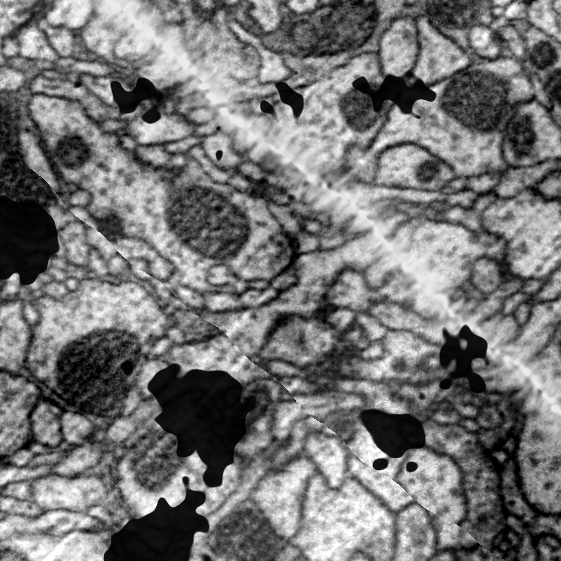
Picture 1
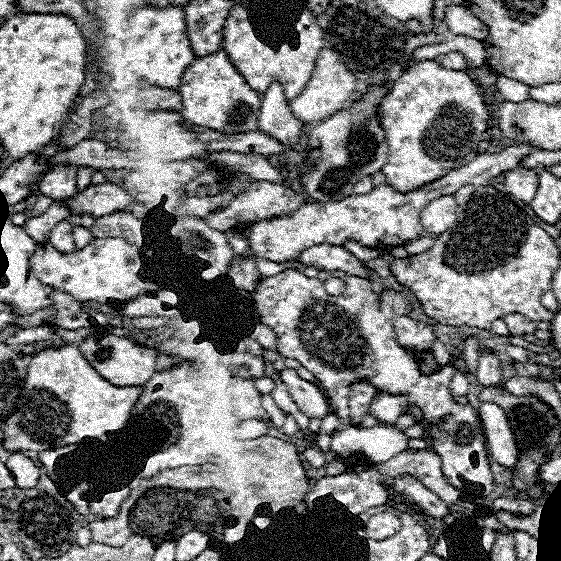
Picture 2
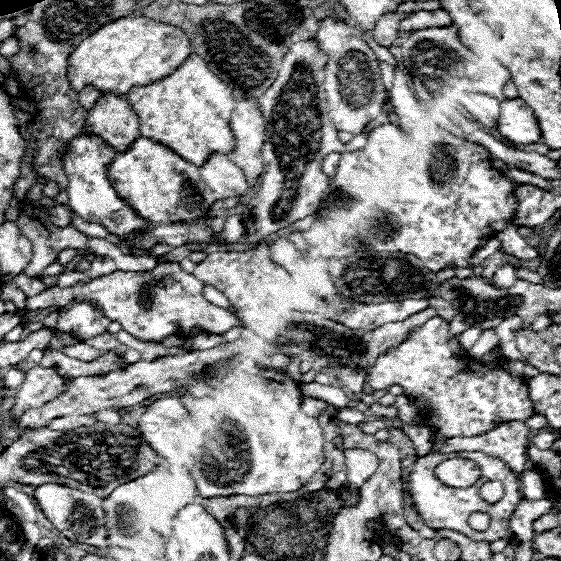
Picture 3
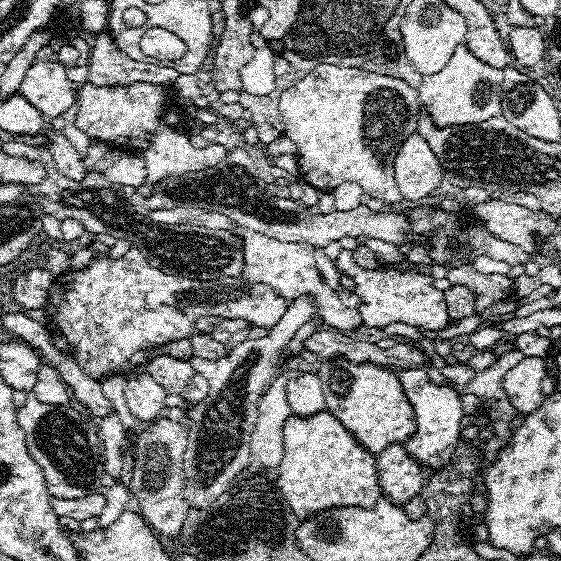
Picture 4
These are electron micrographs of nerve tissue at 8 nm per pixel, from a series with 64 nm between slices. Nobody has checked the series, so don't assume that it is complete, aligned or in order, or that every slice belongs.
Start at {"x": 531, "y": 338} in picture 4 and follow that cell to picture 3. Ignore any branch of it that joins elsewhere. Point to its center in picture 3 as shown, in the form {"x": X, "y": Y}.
{"x": 29, "y": 286}

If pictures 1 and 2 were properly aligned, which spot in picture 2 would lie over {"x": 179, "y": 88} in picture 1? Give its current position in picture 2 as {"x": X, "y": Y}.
{"x": 346, "y": 475}

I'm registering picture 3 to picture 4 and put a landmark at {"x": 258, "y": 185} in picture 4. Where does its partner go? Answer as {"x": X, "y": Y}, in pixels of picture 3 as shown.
{"x": 331, "y": 360}

